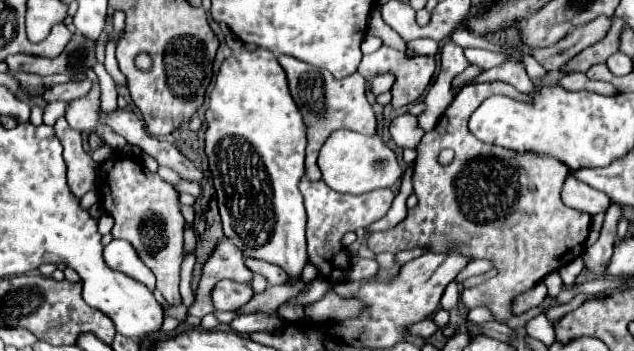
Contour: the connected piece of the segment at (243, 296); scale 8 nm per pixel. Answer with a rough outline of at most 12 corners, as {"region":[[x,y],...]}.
{"region":[[222,279],[214,307],[234,311],[254,297],[248,283]]}

